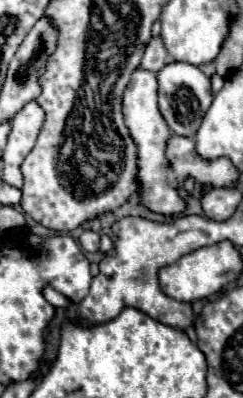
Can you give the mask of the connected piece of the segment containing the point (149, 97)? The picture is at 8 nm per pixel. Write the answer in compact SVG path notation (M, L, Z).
M137 68L131 74L131 82L125 88L125 96L123 96L123 114L125 114L125 124L131 130L131 136L139 152L139 182L143 190L143 204L149 210L165 216L183 212L185 202L179 198L175 186L171 184L167 158L165 158L165 142L171 136L171 130L157 108L157 74L141 68Z

